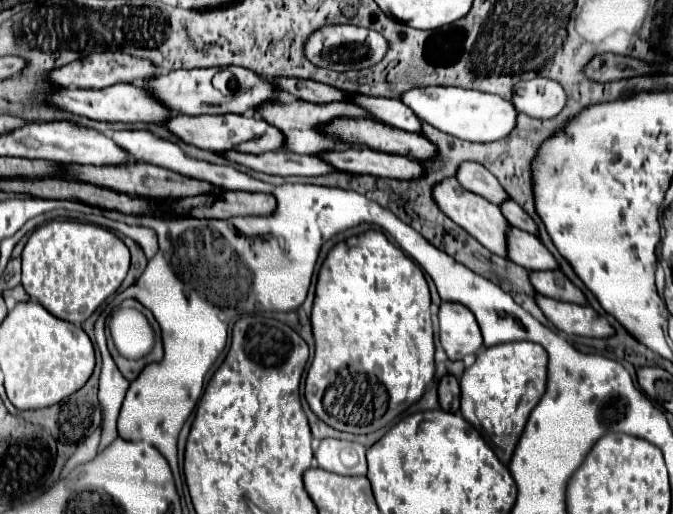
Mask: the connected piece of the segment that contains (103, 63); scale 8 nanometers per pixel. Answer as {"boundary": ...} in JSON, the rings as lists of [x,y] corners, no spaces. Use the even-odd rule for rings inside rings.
{"boundary":[[[103,51],[103,53],[93,53],[93,55],[87,55],[85,59],[79,59],[79,61],[73,61],[65,67],[57,67],[57,69],[51,69],[45,79],[49,79],[51,83],[55,85],[61,85],[61,87],[81,87],[81,89],[103,89],[103,87],[109,87],[109,85],[115,85],[119,81],[125,81],[125,83],[143,83],[147,81],[149,77],[153,77],[153,71],[155,67],[151,63],[145,63],[145,59],[137,59],[137,57],[131,57],[127,53],[113,53],[113,51]]]}

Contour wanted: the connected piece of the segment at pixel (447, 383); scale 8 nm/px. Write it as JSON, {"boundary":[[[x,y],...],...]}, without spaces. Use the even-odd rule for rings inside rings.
{"boundary":[[[445,375],[439,381],[439,403],[445,411],[457,411],[459,409],[459,381],[453,375]]]}

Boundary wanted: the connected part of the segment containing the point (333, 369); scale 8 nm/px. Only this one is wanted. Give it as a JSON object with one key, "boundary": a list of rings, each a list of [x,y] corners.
{"boundary":[[[369,229],[361,235],[353,235],[345,241],[339,241],[329,251],[327,259],[321,265],[321,271],[317,277],[313,313],[311,313],[311,325],[313,325],[313,337],[315,337],[315,357],[313,357],[313,363],[311,363],[311,367],[307,371],[307,379],[305,379],[305,399],[311,407],[311,411],[333,429],[347,431],[347,433],[373,433],[373,431],[389,425],[399,413],[403,413],[409,405],[419,401],[425,391],[425,385],[433,379],[433,373],[435,373],[435,363],[433,363],[435,345],[433,345],[433,323],[431,323],[429,307],[431,307],[431,295],[429,295],[429,287],[427,287],[421,267],[413,259],[409,259],[401,249],[393,247],[381,231]]]}

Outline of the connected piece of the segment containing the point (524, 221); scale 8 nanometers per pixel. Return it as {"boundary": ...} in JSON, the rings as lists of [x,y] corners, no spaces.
{"boundary":[[[507,199],[507,201],[503,201],[503,203],[499,205],[499,209],[501,209],[503,217],[505,217],[511,225],[515,225],[515,227],[519,227],[519,229],[523,229],[523,231],[529,231],[529,233],[535,233],[535,235],[537,235],[537,225],[533,223],[533,219],[531,219],[517,203],[513,203],[511,199]]]}

